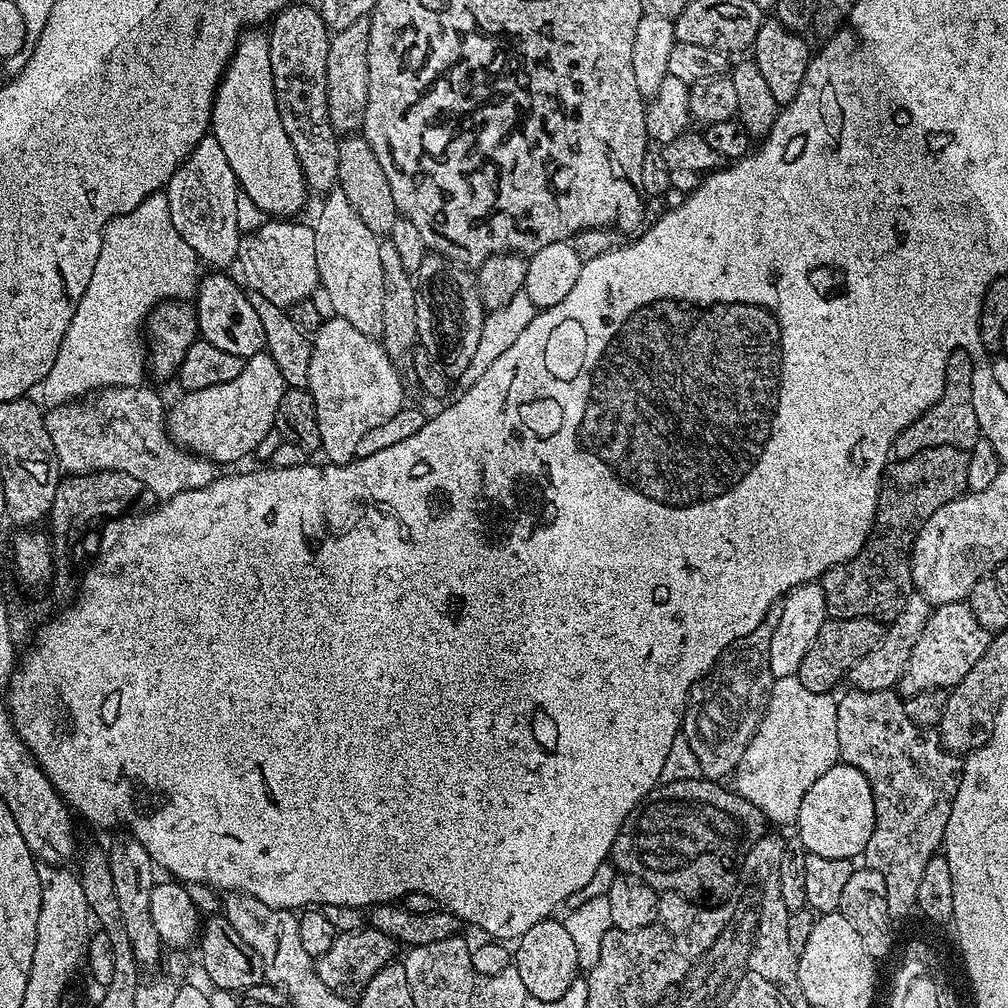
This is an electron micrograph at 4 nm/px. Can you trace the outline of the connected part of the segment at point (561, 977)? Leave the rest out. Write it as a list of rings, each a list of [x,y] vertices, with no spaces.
[[[556,918],[538,922],[520,936],[514,948],[514,967],[518,970],[518,978],[522,978],[522,986],[526,986],[529,997],[542,1002],[554,1002],[554,998],[562,998],[562,994],[570,990],[581,971],[577,947],[564,923]]]

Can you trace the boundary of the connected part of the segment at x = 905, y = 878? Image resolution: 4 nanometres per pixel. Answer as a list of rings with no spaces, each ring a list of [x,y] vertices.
[[[848,690],[848,693],[844,697],[842,695],[839,697],[836,705],[836,713],[838,714],[838,750],[840,751],[840,760],[843,763],[854,766],[858,770],[862,770],[862,774],[866,774],[866,782],[870,782],[870,790],[874,794],[874,814],[876,815],[876,821],[874,822],[874,830],[870,834],[870,842],[866,842],[862,853],[863,863],[867,867],[878,870],[878,874],[882,874],[882,882],[886,882],[886,906],[888,907],[889,917],[897,918],[896,916],[904,916],[908,911],[913,911],[916,908],[918,885],[922,882],[924,860],[928,859],[928,854],[932,852],[932,848],[937,848],[940,843],[944,842],[946,822],[950,818],[950,810],[952,809],[952,803],[960,785],[959,776],[964,773],[964,765],[957,753],[950,752],[944,747],[939,735],[933,729],[914,726],[914,722],[910,722],[910,718],[906,718],[904,700],[895,691],[857,692],[855,690]]]

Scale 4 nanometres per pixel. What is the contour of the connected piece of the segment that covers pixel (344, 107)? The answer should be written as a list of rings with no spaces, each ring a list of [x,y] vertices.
[[[365,18],[335,33],[328,42],[326,80],[328,82],[328,109],[332,128],[337,134],[356,134],[364,127],[366,98],[370,86],[368,69],[368,39],[371,19]]]

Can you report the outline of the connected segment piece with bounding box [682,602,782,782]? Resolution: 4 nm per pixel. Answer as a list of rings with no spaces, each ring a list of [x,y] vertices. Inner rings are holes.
[[[777,602],[770,606],[766,618],[750,630],[742,638],[735,640],[726,648],[721,656],[716,659],[714,666],[692,685],[688,692],[688,703],[684,706],[684,722],[682,725],[682,740],[688,743],[696,764],[700,767],[699,775],[706,780],[724,782],[735,773],[738,762],[764,717],[768,699],[772,693],[773,674],[770,670],[770,638],[774,638],[774,630],[782,618],[782,603]]]

